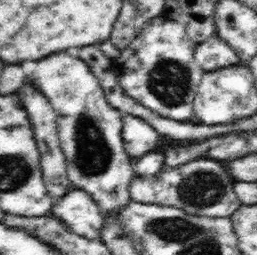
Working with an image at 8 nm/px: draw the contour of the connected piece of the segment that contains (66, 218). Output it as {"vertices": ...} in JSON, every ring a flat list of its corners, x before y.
{"vertices":[[72,189,54,202,50,215,62,221,70,232,86,239,99,239,103,217,98,202,89,191]]}

